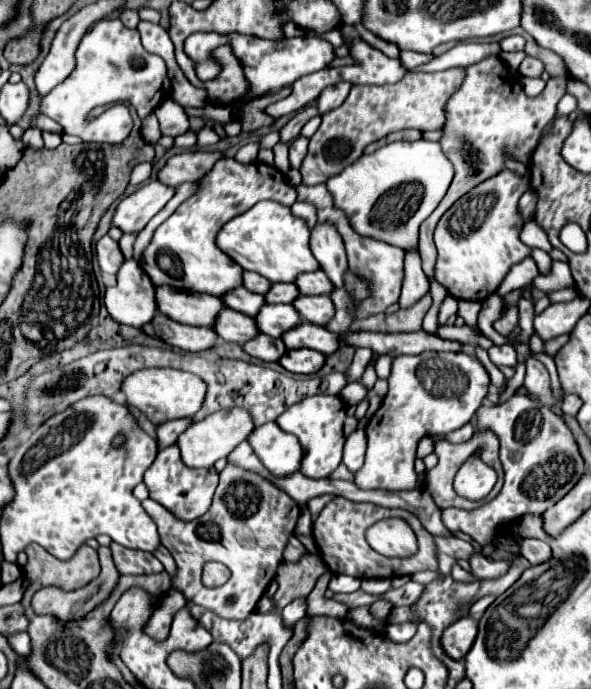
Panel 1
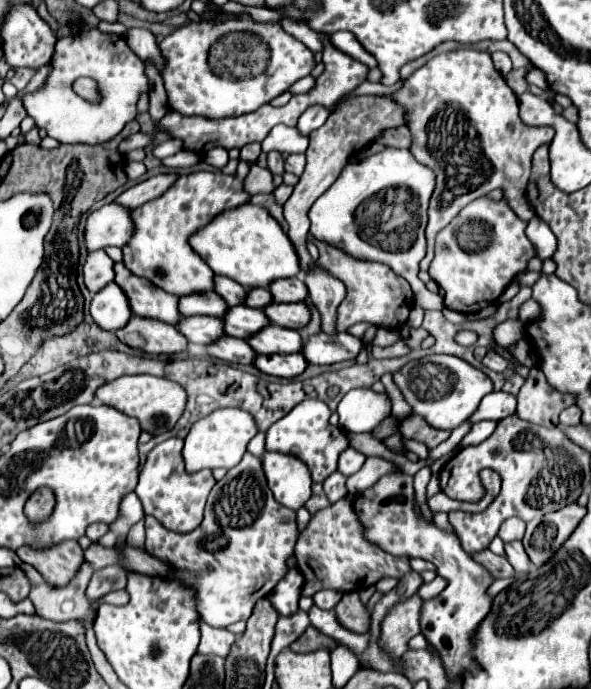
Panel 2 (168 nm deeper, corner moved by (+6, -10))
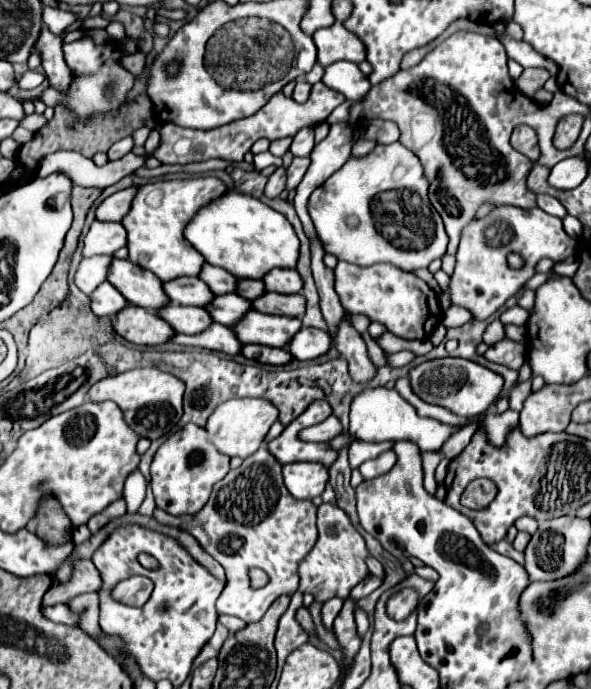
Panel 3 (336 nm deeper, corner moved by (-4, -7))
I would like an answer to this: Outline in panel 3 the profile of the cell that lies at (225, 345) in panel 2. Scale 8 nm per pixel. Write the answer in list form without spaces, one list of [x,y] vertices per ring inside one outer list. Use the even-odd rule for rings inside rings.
[[[212,324],[208,330],[204,330],[202,334],[194,334],[194,336],[178,334],[174,336],[174,342],[184,344],[184,346],[198,346],[198,348],[224,352],[230,356],[242,354],[242,342],[238,340],[238,336],[234,336],[232,328],[226,328],[222,324]]]

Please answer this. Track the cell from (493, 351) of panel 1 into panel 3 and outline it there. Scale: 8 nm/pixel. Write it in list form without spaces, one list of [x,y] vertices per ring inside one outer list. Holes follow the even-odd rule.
[[[504,338],[504,340],[500,340],[498,344],[490,346],[484,356],[486,356],[486,360],[490,360],[490,362],[496,362],[496,364],[508,366],[508,368],[512,368],[512,370],[518,370],[518,368],[522,366],[524,358],[526,358],[526,350],[524,350],[522,344]]]

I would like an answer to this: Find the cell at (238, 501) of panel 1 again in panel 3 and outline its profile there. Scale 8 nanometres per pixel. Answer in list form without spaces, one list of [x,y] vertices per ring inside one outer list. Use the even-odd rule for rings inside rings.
[[[266,446],[248,456],[240,468],[230,470],[222,482],[214,484],[208,504],[190,518],[176,518],[164,510],[156,510],[154,518],[160,524],[184,528],[200,546],[222,564],[226,570],[226,586],[218,598],[218,616],[236,616],[244,622],[258,622],[270,604],[282,596],[292,596],[298,590],[298,564],[316,542],[316,506],[310,500],[296,500],[282,482],[282,464]],[[250,568],[260,568],[268,574],[268,584],[252,588]]]

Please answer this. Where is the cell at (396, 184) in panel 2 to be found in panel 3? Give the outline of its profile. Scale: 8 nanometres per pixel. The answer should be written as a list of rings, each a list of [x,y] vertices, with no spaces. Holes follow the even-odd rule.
[[[400,142],[388,146],[378,144],[368,156],[350,158],[338,172],[334,172],[334,182],[324,182],[318,190],[320,196],[310,196],[308,212],[314,220],[314,228],[318,228],[324,250],[334,254],[338,260],[358,266],[388,262],[402,270],[414,272],[428,268],[432,260],[442,258],[448,244],[442,218],[428,200],[428,186],[430,184],[426,180],[422,164],[418,156],[414,156],[414,152],[410,152]]]

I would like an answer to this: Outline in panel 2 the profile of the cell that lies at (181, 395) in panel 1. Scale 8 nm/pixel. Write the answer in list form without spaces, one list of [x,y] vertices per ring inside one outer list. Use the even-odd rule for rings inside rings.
[[[128,375],[128,377],[118,377],[110,383],[104,383],[96,391],[96,399],[104,405],[118,409],[120,413],[128,417],[138,419],[142,431],[150,435],[160,435],[172,429],[176,421],[180,419],[184,411],[184,403],[186,403],[186,391],[170,379],[162,379],[154,375]]]

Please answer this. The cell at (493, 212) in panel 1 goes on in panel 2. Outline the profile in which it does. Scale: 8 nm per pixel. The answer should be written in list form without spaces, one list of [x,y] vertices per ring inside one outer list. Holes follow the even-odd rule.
[[[480,197],[466,205],[436,237],[436,257],[430,265],[430,277],[444,287],[444,305],[460,313],[476,313],[492,305],[512,279],[522,273],[536,255],[534,245],[526,237],[526,221],[522,221],[504,201]]]

